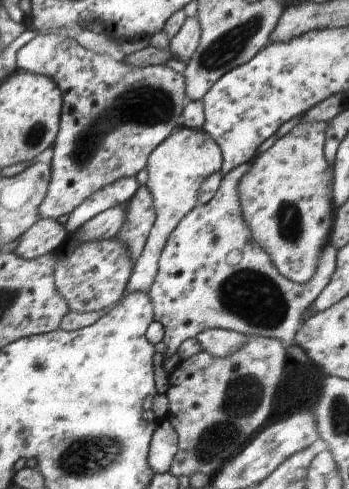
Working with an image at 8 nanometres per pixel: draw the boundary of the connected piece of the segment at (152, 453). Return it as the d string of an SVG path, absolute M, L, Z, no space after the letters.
M160 420L153 433L148 452L149 468L153 473L167 472L177 454L178 436L169 420Z

